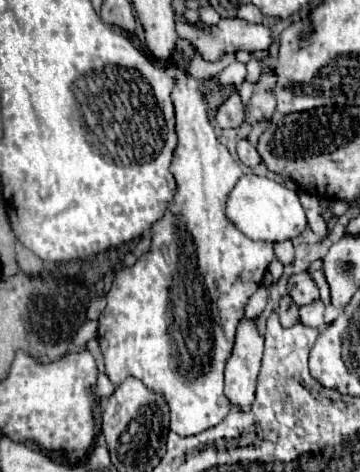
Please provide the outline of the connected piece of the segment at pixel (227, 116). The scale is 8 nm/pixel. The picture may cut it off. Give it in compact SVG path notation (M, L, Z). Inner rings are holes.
M235 91L219 107L215 121L219 123L221 129L229 129L229 127L235 127L237 129L243 123L243 119L245 119L245 113L243 113L241 97L239 97L239 91Z

